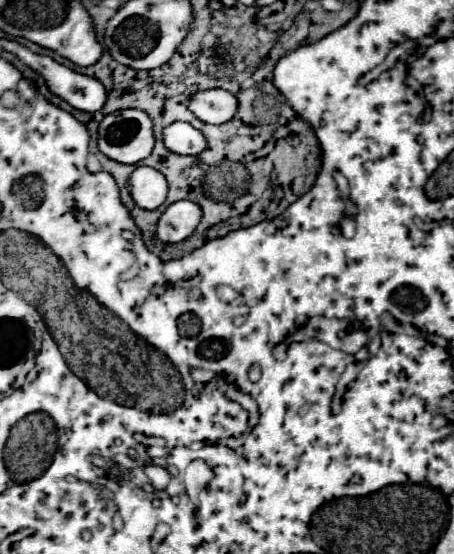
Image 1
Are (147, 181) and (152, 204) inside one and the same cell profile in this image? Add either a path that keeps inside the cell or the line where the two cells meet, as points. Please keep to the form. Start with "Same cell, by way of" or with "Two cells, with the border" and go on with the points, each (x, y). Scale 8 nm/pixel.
Same cell, by way of (147, 193)

